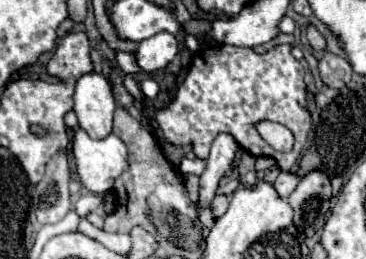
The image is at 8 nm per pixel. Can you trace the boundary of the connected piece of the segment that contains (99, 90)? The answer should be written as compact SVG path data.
M88 72L76 80L74 112L80 128L88 130L92 138L104 138L104 134L112 132L114 108L110 84L102 74Z

